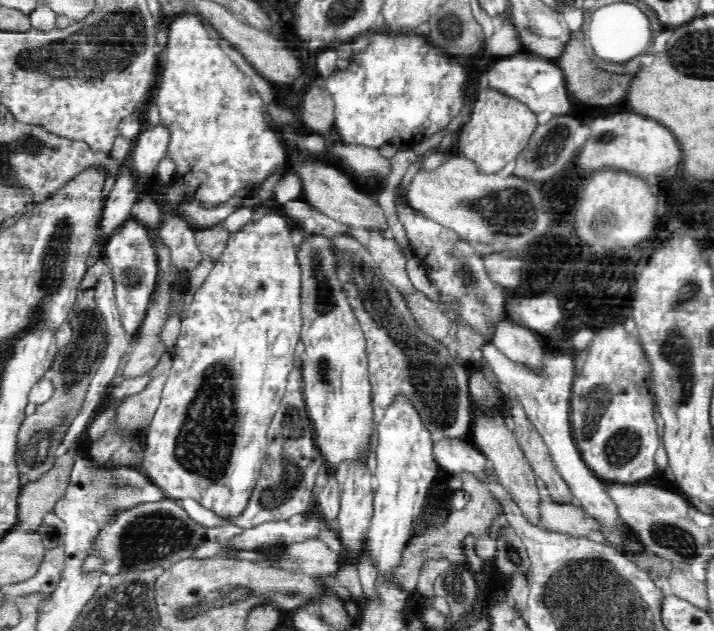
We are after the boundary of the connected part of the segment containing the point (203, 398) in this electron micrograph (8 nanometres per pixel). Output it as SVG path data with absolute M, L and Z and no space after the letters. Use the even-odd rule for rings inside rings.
M275 210L264 214L260 220L250 220L244 228L230 234L226 248L222 251L220 258L213 263L210 274L203 280L199 289L195 290L188 315L181 321L178 342L170 350L171 366L168 374L166 374L161 399L146 430L148 465L145 467L144 474L162 490L165 496L181 501L185 498L192 498L200 502L206 509L220 515L224 519L224 524L232 523L231 518L237 517L243 511L256 481L260 478L263 458L267 453L268 428L270 428L272 417L280 406L287 389L289 374L294 369L294 350L301 340L301 271L298 268L291 228L288 228L289 223L286 216L276 214Z

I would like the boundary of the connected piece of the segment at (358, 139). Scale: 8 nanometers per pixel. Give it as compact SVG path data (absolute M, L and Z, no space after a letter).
M372 34L370 44L349 58L346 70L338 70L325 76L325 86L332 92L335 102L335 128L340 128L341 140L348 144L360 144L379 148L384 142L392 142L398 151L410 151L410 144L422 142L432 134L442 132L467 102L466 88L470 84L468 64L452 58L452 55L436 50L432 40L416 34Z

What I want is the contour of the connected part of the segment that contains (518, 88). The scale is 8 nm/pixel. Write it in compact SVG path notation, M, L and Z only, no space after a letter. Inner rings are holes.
M527 51L518 52L509 57L494 60L483 73L486 84L500 89L503 93L508 93L511 97L517 97L537 114L548 110L556 116L567 114L572 108L573 97L570 96L566 84L565 72L549 57L534 55Z

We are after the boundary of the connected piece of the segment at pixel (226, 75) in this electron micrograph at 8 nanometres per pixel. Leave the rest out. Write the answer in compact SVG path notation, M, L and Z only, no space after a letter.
M194 11L178 12L172 15L169 19L167 38L165 49L158 59L160 72L158 73L152 101L158 107L160 123L164 123L164 125L170 129L170 142L168 142L167 156L172 157L177 165L177 178L174 183L184 181L188 186L187 197L191 199L200 199L200 201L204 201L204 204L201 204L202 206L211 209L217 207L222 202L228 201L243 187L255 188L254 190L257 190L267 176L277 169L282 169L282 174L284 174L288 165L286 152L284 146L281 144L281 136L273 131L271 126L264 120L264 114L262 113L262 98L260 94L256 91L254 85L252 85L250 78L242 73L242 70L240 70L238 66L234 65L234 62L226 55L226 52L222 50L220 44L218 44L214 38L210 38L210 32L208 32L208 28L202 23L202 17Z

